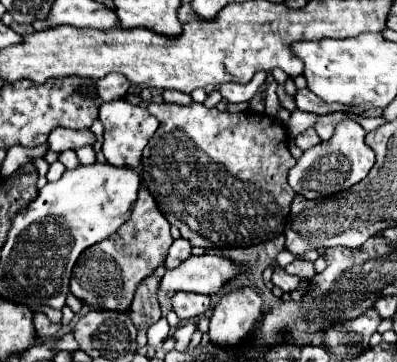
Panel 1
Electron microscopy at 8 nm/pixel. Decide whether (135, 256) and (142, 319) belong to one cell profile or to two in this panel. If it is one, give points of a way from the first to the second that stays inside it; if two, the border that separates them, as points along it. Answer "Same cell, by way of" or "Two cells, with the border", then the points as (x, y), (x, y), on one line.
Two cells, with the border (128, 312), (130, 311), (136, 288), (139, 288), (139, 285), (148, 276), (153, 275), (159, 267), (164, 266)

